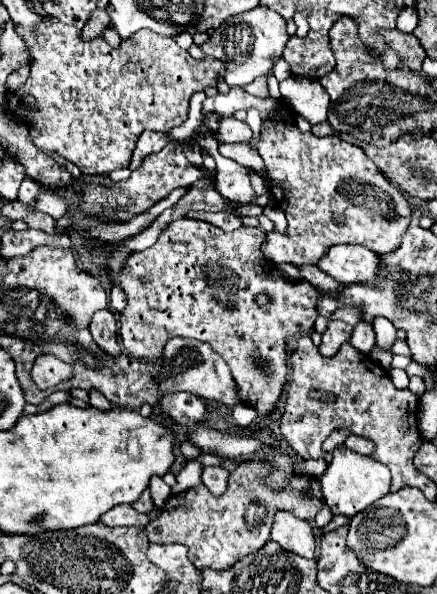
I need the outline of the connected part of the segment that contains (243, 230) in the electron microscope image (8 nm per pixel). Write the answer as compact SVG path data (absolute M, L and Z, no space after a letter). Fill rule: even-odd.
M181 218L169 224L159 240L141 252L129 256L121 274L117 274L113 284L123 288L127 294L127 308L119 314L121 322L121 342L125 350L135 358L155 360L165 352L167 340L175 336L195 338L207 342L231 368L237 392L241 392L241 402L251 406L259 418L269 418L277 406L285 376L287 376L287 340L299 332L309 332L319 316L317 300L319 292L307 280L291 282L281 276L275 264L269 264L261 252L265 232L259 228L241 226L235 232L223 232L209 222L197 222L191 218ZM257 288L263 288L271 296L271 308L257 308L255 296Z

